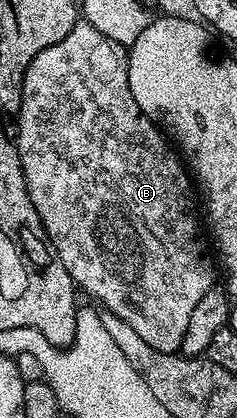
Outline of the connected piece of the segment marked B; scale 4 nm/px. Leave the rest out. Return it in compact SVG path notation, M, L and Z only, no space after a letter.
M79 20L75 28L71 28L71 32L63 36L63 40L51 44L51 48L43 48L43 52L39 52L35 60L31 60L23 76L21 112L17 116L16 124L19 160L23 164L23 176L27 180L31 204L35 204L35 212L39 212L41 227L47 232L59 260L63 260L63 268L67 268L67 272L72 276L74 287L81 289L82 286L91 297L102 302L100 305L104 309L110 310L119 320L131 324L139 340L147 340L151 348L168 354L180 351L181 341L187 332L187 324L191 320L195 304L203 300L206 292L214 289L213 266L205 255L205 242L201 239L201 230L197 227L197 214L193 211L195 190L191 185L191 175L178 151L170 145L157 123L142 114L139 104L135 104L135 96L131 96L128 49L103 36L103 32L99 32L99 28L95 28L91 23Z

